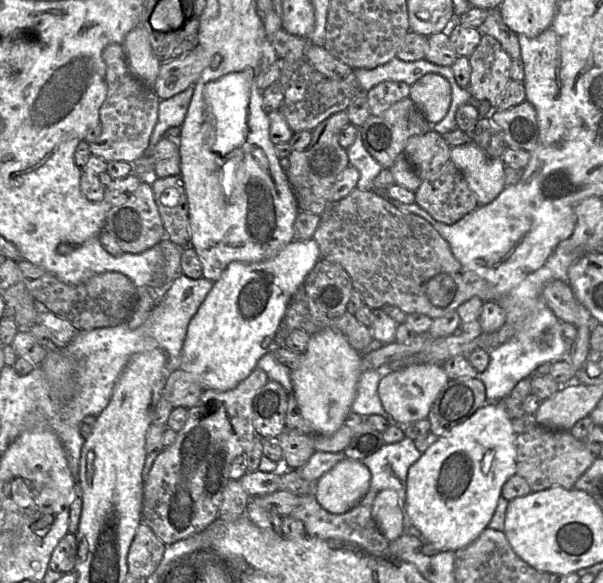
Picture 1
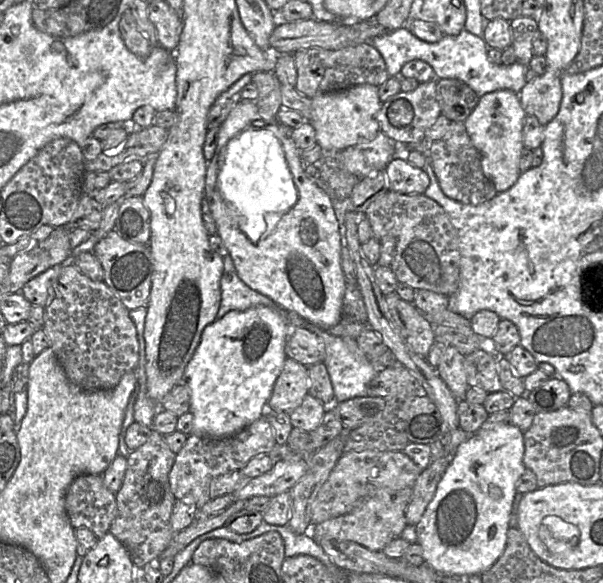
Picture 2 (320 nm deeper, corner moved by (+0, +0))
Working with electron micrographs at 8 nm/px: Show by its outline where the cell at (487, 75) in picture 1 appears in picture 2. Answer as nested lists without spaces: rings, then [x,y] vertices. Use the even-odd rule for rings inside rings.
[[[520,16],[510,21],[512,42],[510,47],[516,56],[516,61],[528,65],[533,58],[533,39],[538,32],[537,19],[531,16]]]

